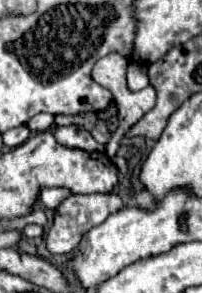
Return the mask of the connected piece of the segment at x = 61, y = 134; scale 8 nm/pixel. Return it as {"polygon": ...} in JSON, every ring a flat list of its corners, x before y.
{"polygon":[[57,126,55,128,55,140,67,148,79,148,87,152,103,152,103,146,93,140,93,136,85,130,79,130,77,126]]}

